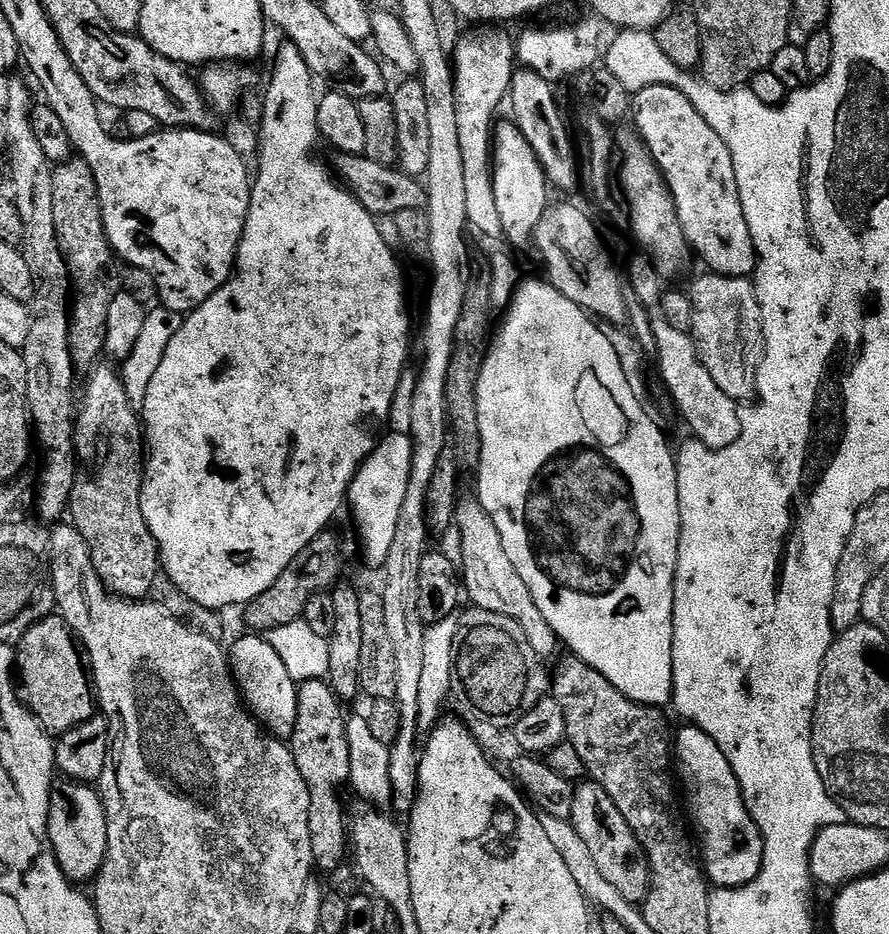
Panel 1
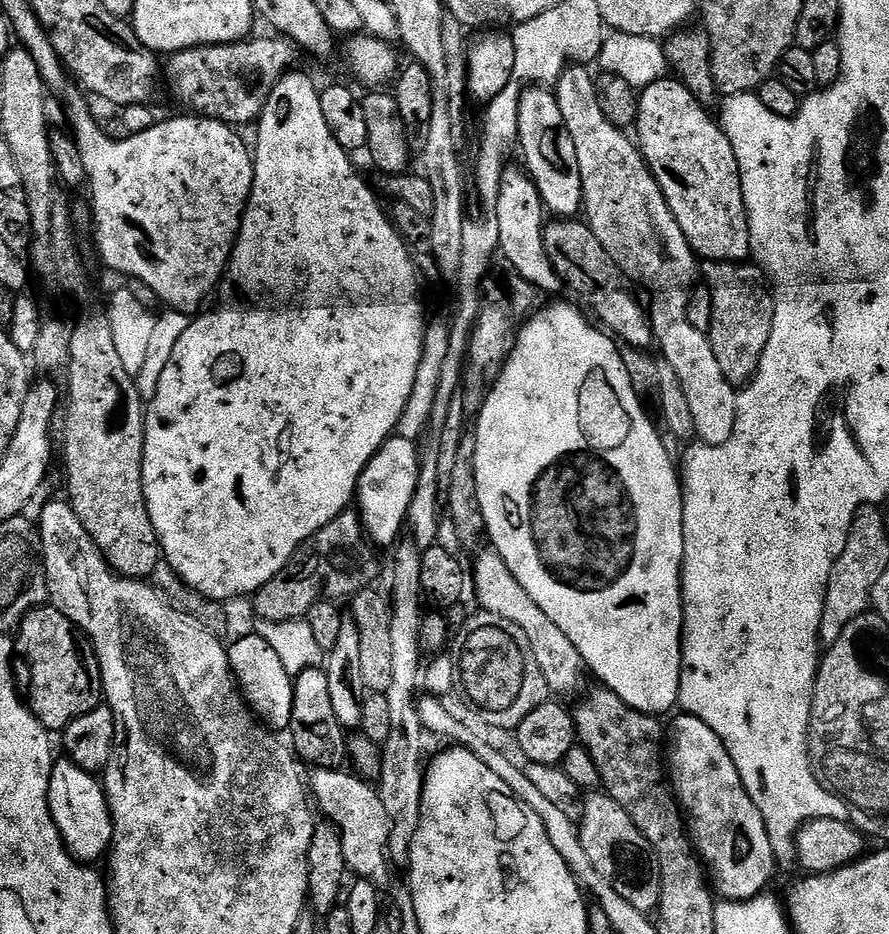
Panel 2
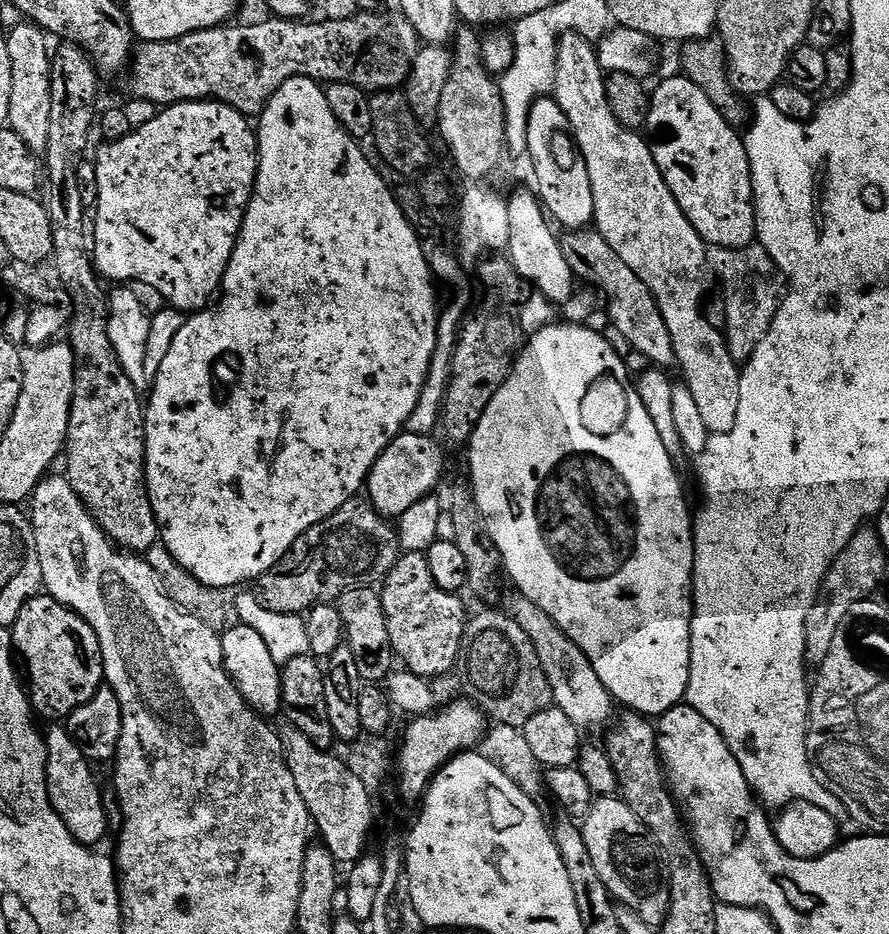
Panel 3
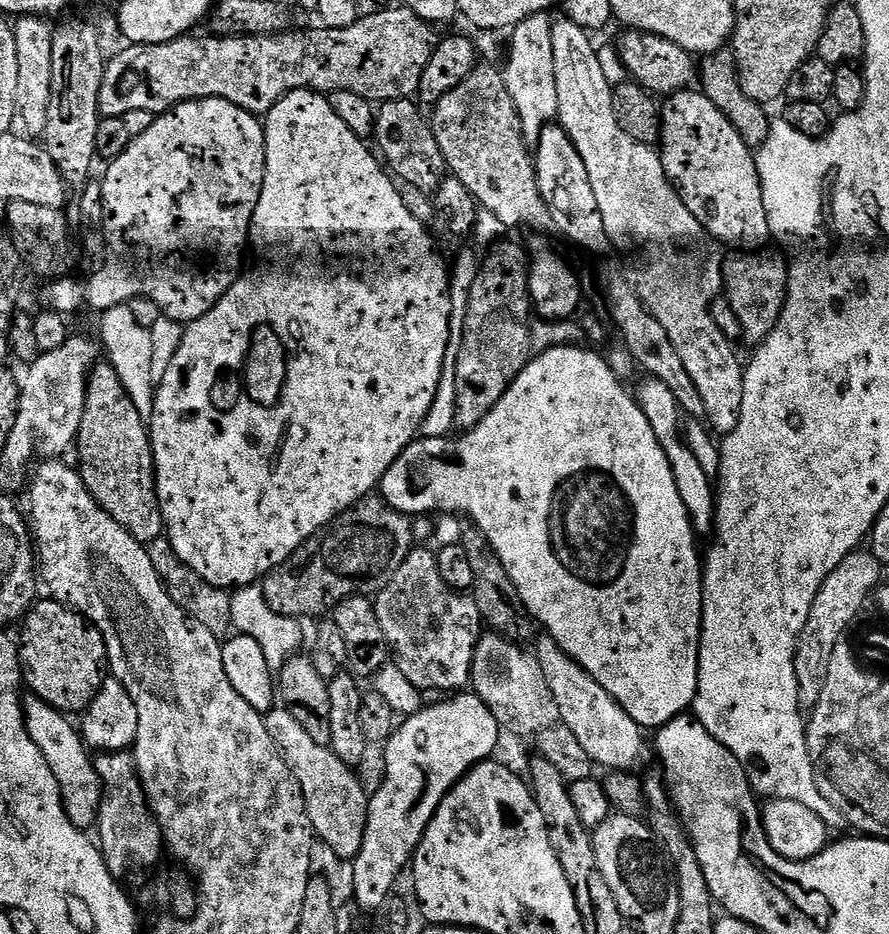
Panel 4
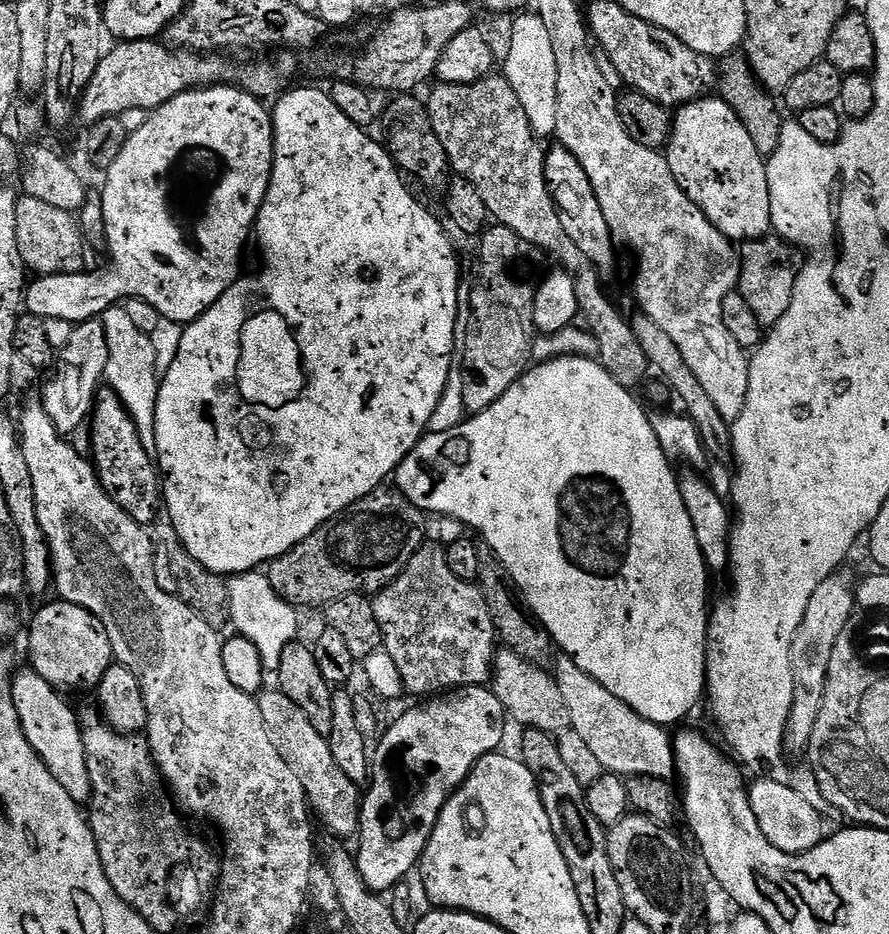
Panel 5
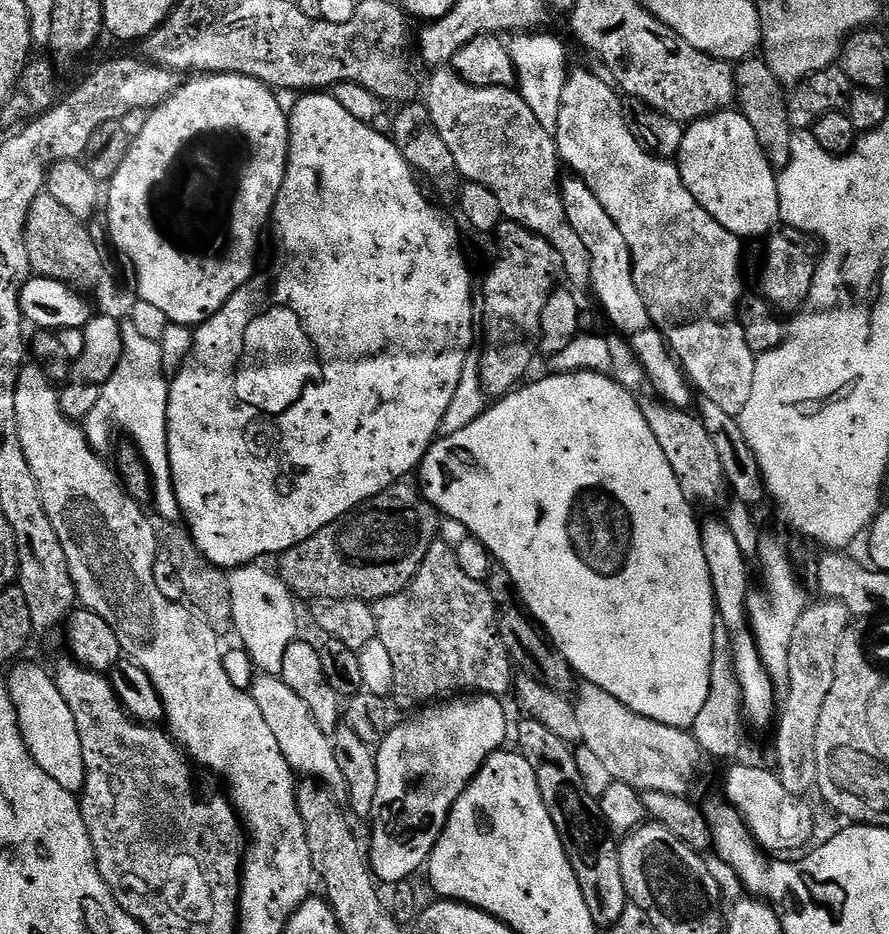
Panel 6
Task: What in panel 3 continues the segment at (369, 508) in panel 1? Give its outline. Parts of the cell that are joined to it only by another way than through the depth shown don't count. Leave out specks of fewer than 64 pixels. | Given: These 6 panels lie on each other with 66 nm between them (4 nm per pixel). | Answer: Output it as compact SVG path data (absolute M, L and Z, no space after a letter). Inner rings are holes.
M403 432L396 436L394 442L388 444L386 450L379 456L378 462L372 467L368 476L366 492L369 492L371 505L380 515L386 518L399 517L411 506L422 499L428 498L439 480L444 468L440 455L428 448L425 437Z

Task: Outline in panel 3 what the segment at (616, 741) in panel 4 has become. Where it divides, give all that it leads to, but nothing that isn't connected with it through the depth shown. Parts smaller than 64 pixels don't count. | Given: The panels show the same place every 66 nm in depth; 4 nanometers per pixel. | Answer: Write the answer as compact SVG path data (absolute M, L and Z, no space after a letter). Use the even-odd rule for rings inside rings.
M512 594L506 612L514 622L518 622L518 626L522 626L522 630L526 630L528 640L534 642L534 654L538 654L546 682L550 682L552 704L560 708L562 714L566 714L566 718L570 718L570 722L574 722L581 730L602 727L612 716L614 701L598 674L594 674L590 658L586 658L581 648L541 608L534 606L530 598Z

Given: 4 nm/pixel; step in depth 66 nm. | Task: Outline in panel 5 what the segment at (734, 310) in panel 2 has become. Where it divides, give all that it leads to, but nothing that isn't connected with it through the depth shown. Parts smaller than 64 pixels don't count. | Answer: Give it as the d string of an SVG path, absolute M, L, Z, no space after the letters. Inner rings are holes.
M775 234L762 240L749 240L745 248L748 249L745 252L743 249L740 256L738 291L746 302L746 306L754 310L754 318L758 318L762 326L771 326L784 317L786 310L790 310L798 275L797 253L788 241L781 240Z

